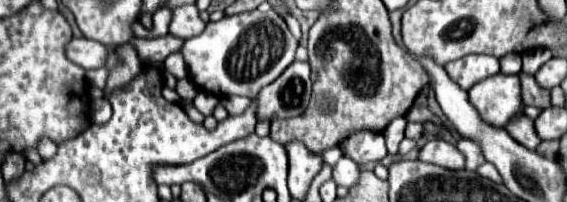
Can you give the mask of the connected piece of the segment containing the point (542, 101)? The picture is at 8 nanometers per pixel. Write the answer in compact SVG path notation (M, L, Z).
M523 72L519 76L523 84L523 104L525 106L537 106L537 108L551 106L551 90L539 86L533 76L523 76Z

